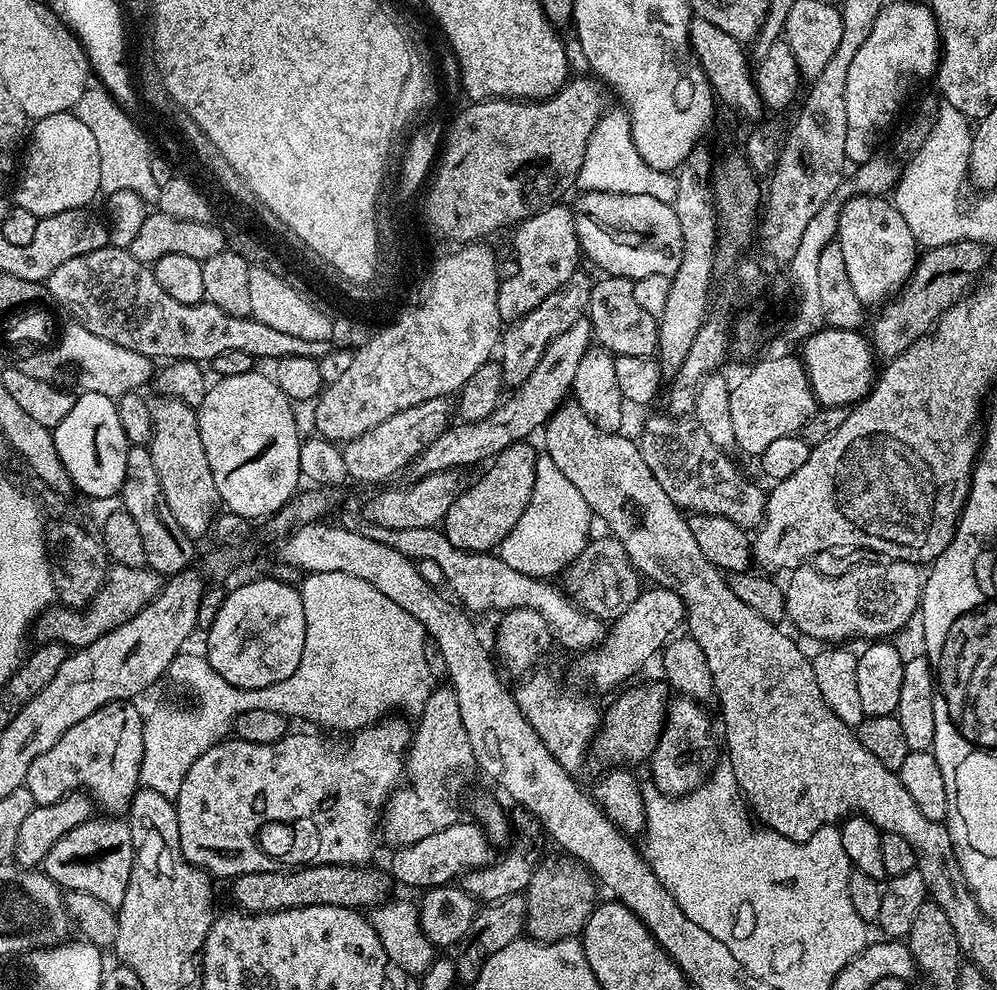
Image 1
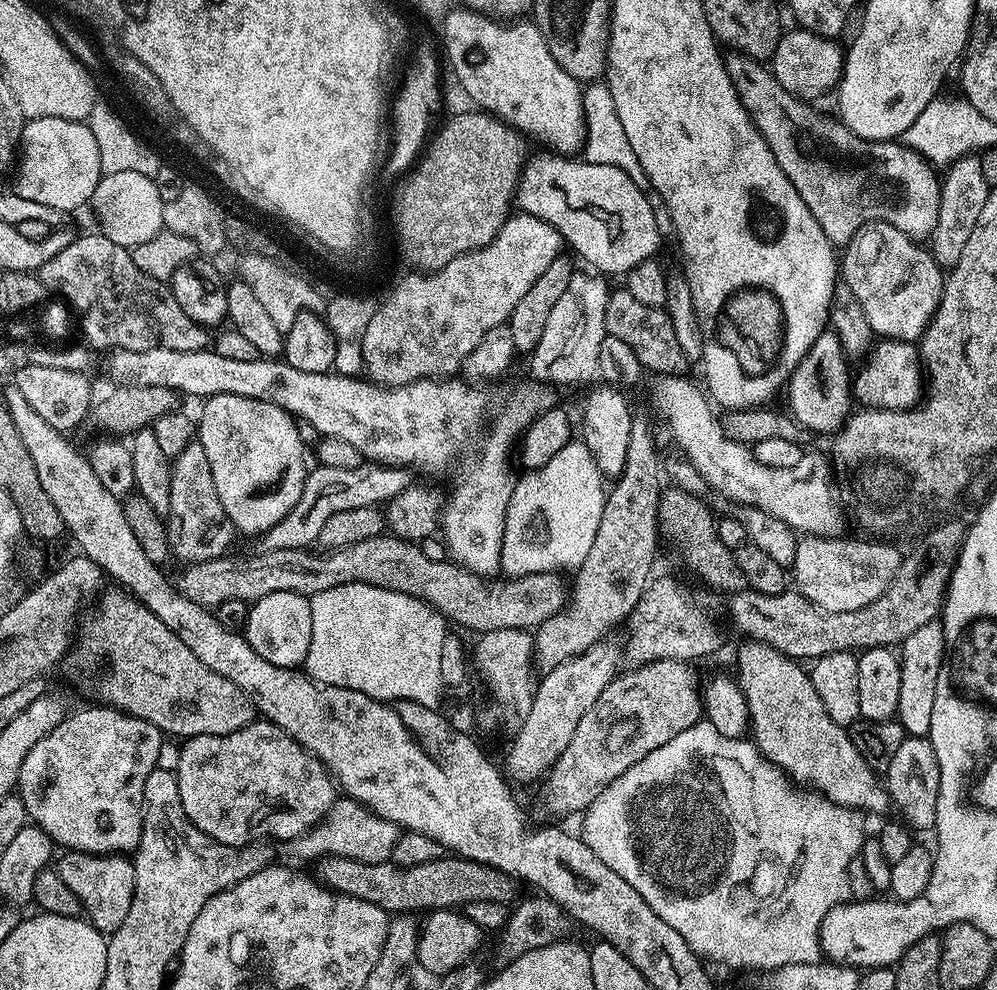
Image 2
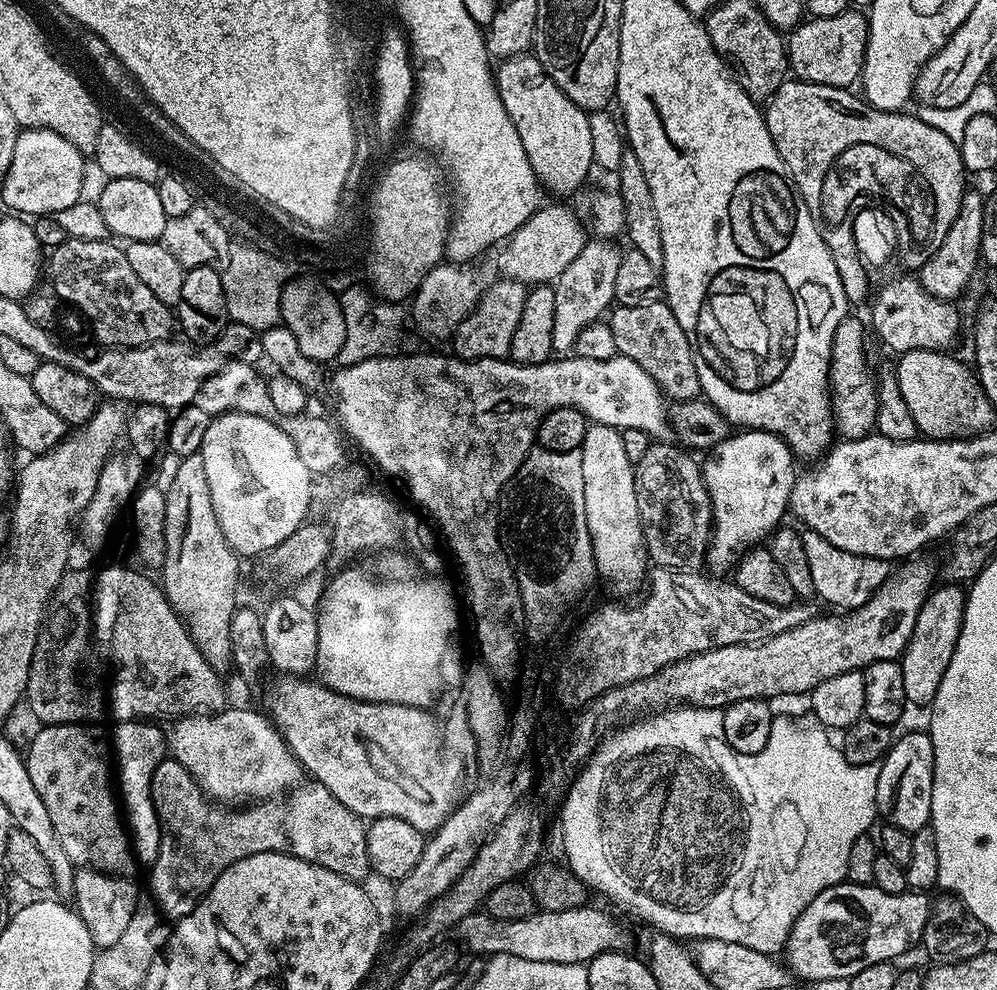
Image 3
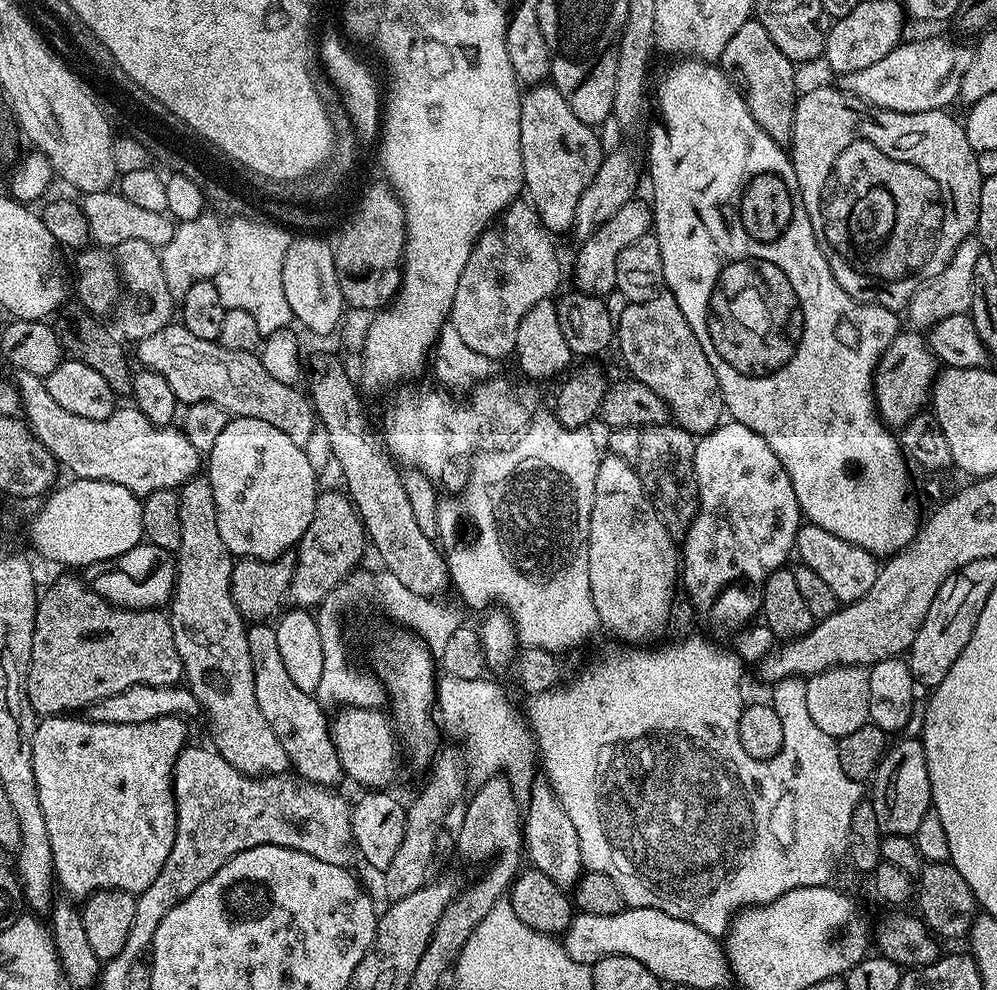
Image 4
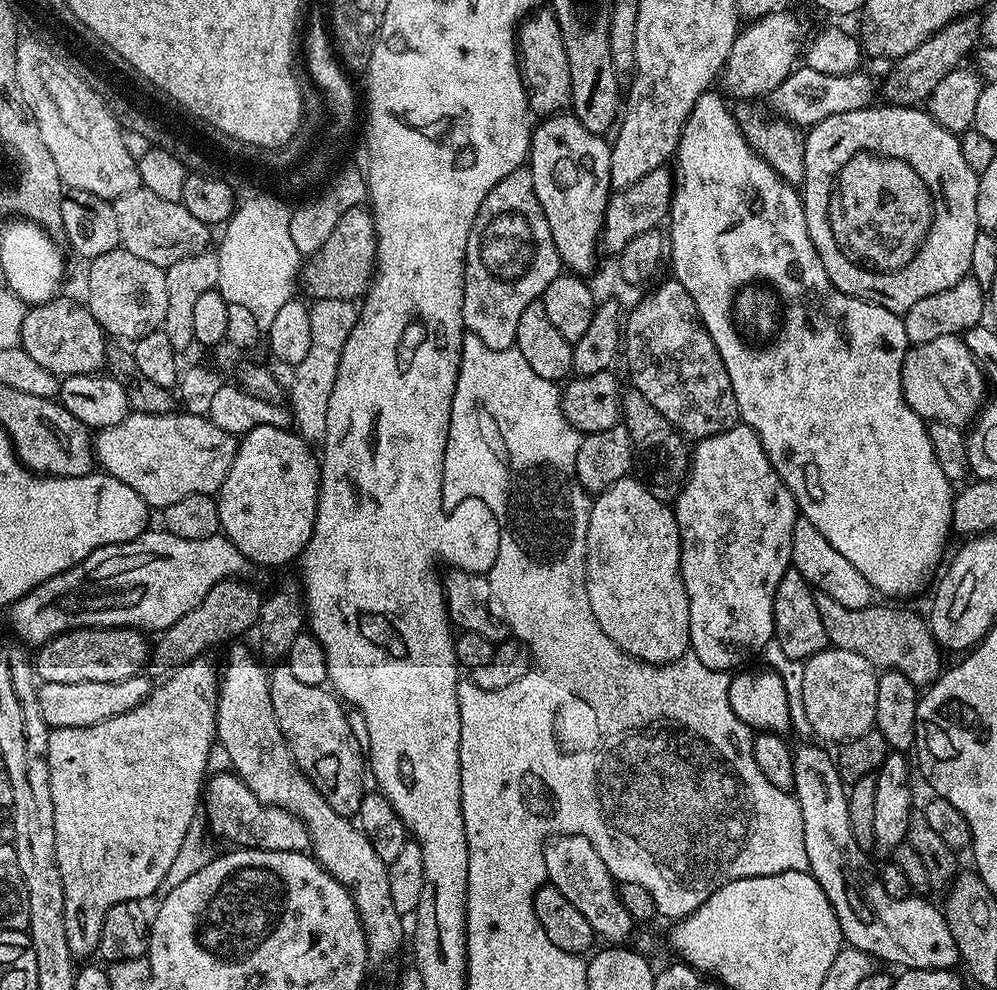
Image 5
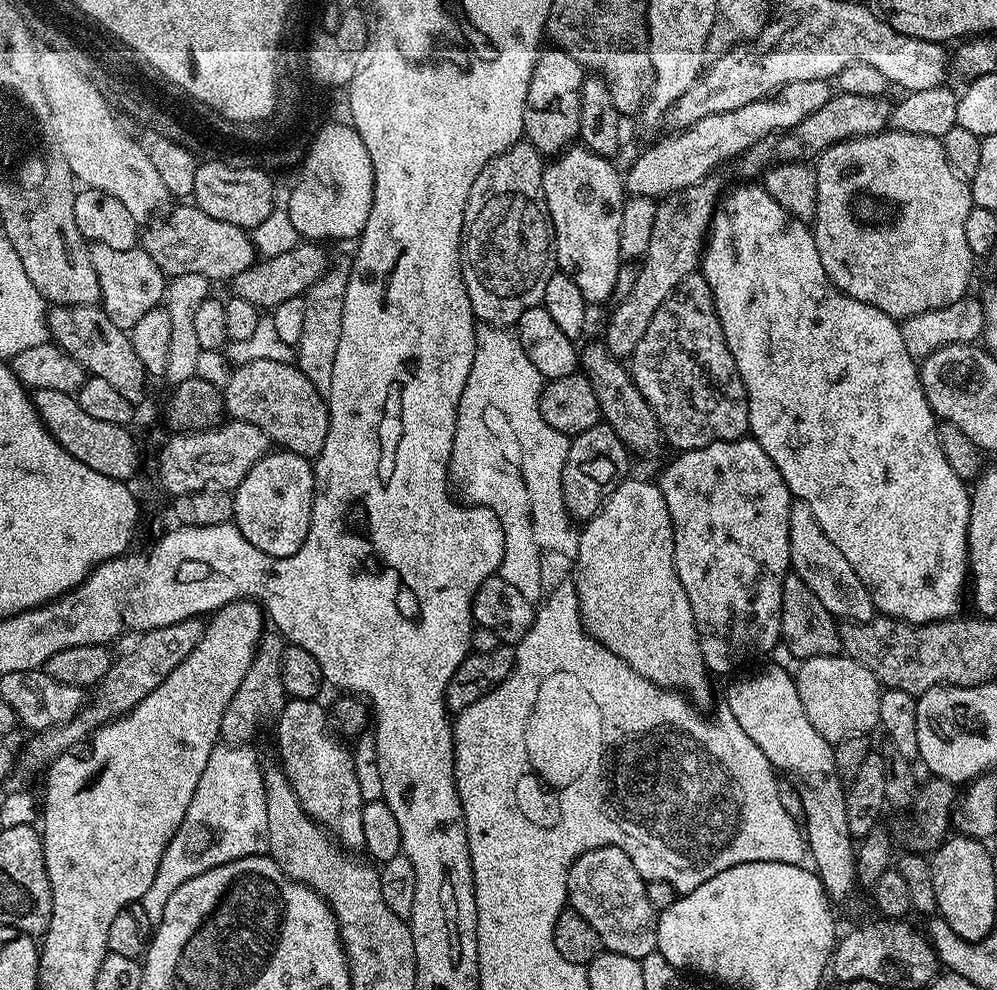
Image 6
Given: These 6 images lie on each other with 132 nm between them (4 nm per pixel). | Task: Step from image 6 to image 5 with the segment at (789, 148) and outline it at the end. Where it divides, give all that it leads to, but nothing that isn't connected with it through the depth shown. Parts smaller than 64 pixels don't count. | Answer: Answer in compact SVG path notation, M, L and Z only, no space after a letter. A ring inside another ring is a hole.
M974 14L960 16L951 20L940 31L936 31L921 46L916 47L906 56L893 65L894 70L889 74L884 84L884 96L893 107L915 107L927 101L934 87L956 67L959 67L964 58L973 53L981 39L981 19Z

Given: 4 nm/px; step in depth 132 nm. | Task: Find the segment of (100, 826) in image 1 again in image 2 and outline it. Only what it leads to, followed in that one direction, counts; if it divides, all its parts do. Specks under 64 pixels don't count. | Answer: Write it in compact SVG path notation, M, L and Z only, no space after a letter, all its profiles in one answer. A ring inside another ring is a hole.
M68 850L63 855L60 861L55 861L54 870L80 899L80 907L88 923L105 934L116 932L118 926L126 922L126 914L130 914L130 902L134 902L135 863L124 854Z

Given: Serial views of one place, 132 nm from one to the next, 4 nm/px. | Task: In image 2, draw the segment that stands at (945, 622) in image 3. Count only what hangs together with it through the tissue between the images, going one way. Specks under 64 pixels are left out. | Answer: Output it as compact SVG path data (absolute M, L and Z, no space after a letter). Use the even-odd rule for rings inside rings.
M939 619L926 622L899 645L902 691L898 694L896 716L908 736L927 737L930 714L934 714L934 694L938 691L938 674L944 665L944 626Z

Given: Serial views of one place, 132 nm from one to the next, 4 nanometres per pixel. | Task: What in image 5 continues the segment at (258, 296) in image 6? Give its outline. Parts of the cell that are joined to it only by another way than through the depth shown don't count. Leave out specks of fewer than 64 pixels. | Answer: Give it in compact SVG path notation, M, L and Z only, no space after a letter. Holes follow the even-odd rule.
M367 207L352 208L334 226L330 238L312 256L307 257L302 268L302 284L313 301L342 298L359 301L372 285L376 274L376 223Z

